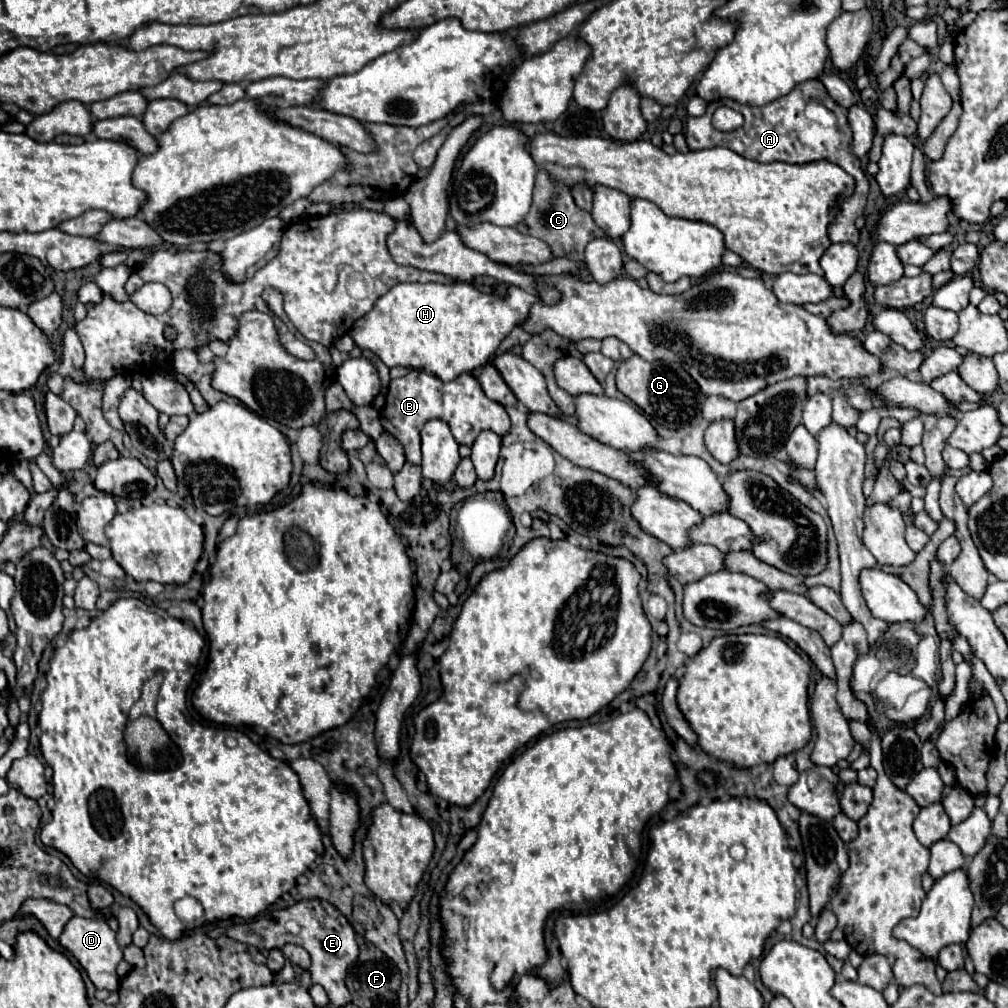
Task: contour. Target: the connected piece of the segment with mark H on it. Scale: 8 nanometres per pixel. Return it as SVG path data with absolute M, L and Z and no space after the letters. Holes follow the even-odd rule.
M487 276L475 278L473 282L453 282L453 284L407 282L407 284L393 286L385 296L381 296L373 306L373 310L355 322L349 334L359 348L371 350L389 368L409 366L409 368L433 374L443 382L449 382L463 372L471 372L487 364L487 360L499 348L503 338L509 336L517 324L527 320L529 310L535 302L539 302L537 294L531 294L517 286L509 286L505 298L501 298L497 294L497 280L491 280ZM479 286L489 286L491 292L481 292Z

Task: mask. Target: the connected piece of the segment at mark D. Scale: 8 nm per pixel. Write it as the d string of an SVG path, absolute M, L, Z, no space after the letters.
M73 916L63 934L59 936L59 942L79 960L79 964L87 970L91 982L95 984L97 990L105 988L105 990L119 990L119 976L115 974L117 964L123 960L123 952L117 944L115 932L109 928L109 924L105 920L89 920L89 918L81 918L81 916Z

